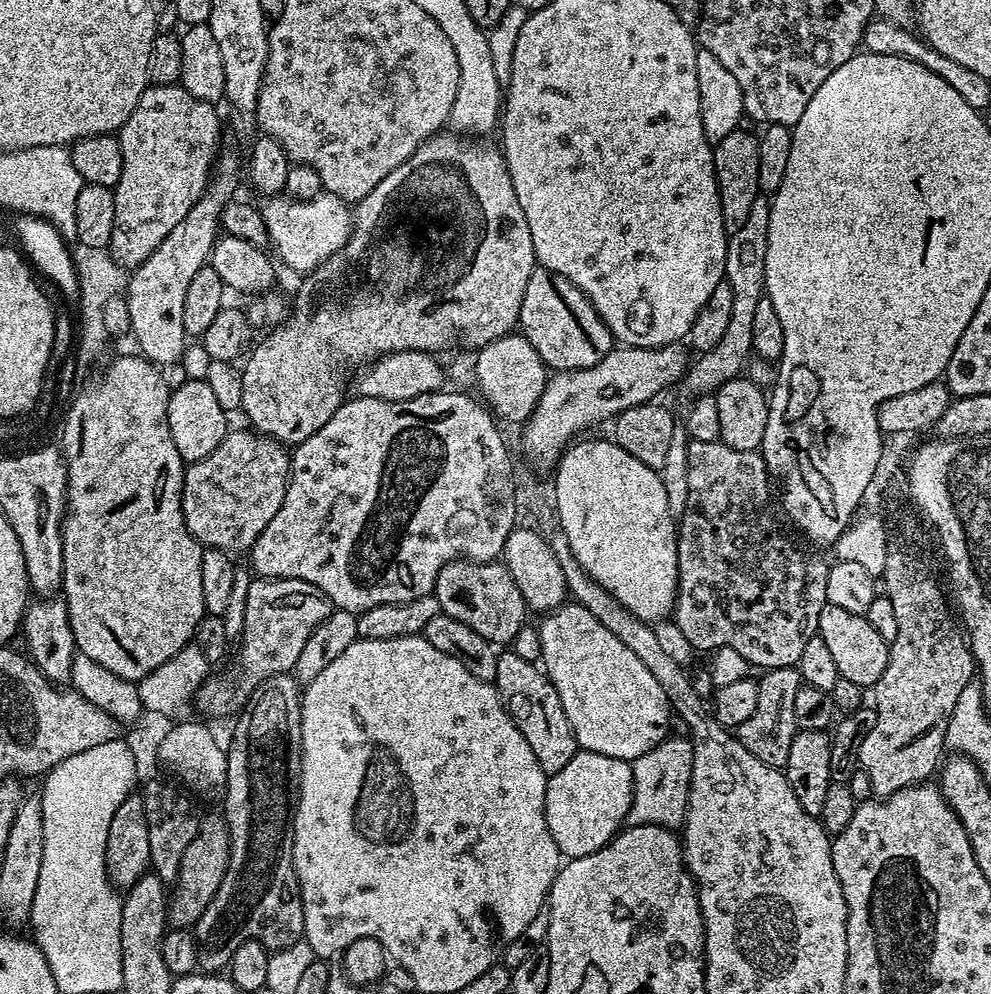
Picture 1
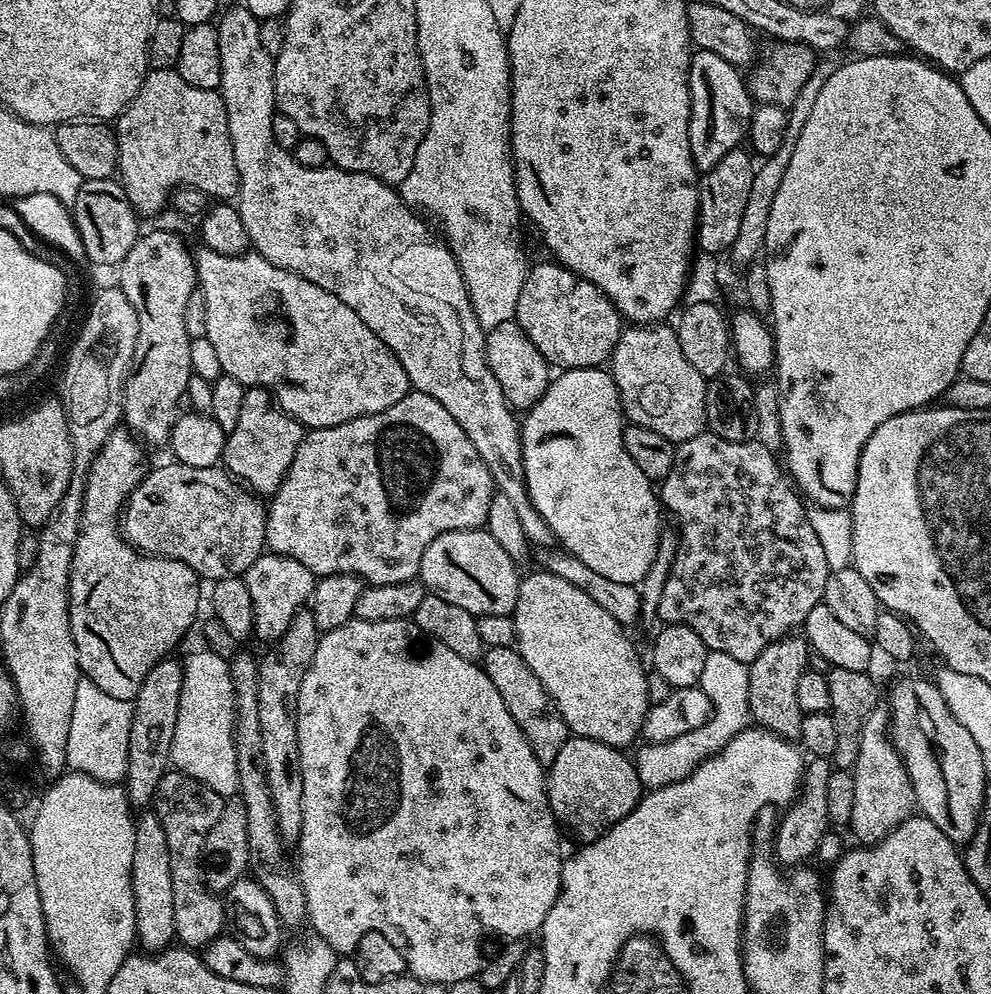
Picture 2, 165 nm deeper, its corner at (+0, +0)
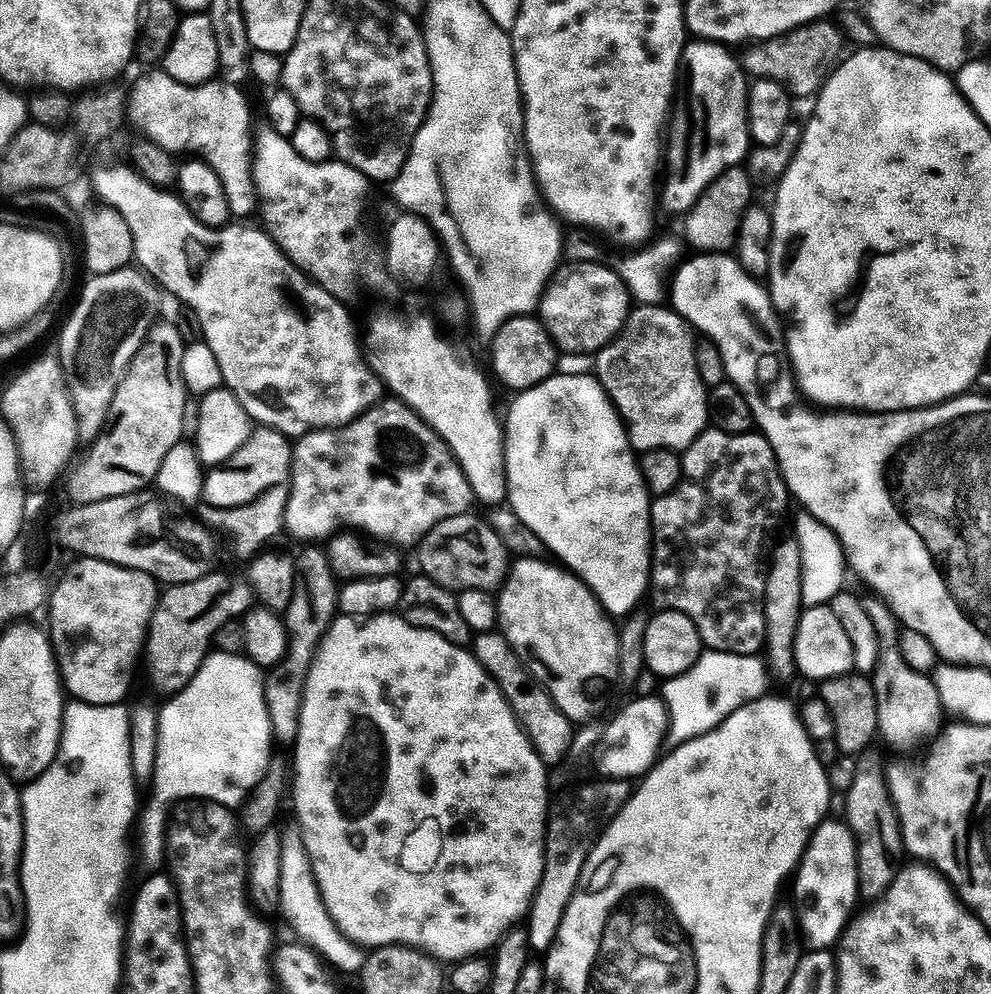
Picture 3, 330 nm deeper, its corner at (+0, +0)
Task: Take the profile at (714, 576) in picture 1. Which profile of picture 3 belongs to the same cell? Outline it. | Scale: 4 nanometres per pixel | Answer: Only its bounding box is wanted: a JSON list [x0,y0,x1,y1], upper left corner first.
[650,426,790,656]

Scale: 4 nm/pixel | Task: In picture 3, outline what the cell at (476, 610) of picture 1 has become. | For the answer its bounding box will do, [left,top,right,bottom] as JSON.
[419,515,510,594]

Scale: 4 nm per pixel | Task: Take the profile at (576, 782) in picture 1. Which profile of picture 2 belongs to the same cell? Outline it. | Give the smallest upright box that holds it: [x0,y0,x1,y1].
[545,735,644,843]

